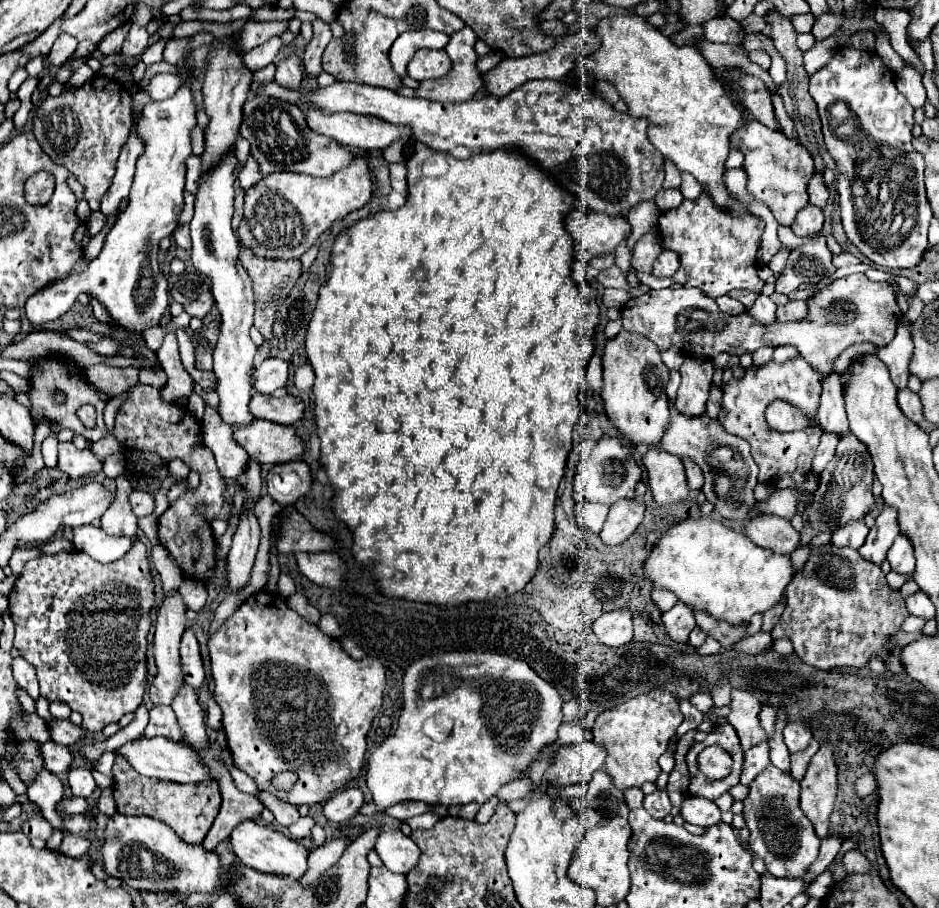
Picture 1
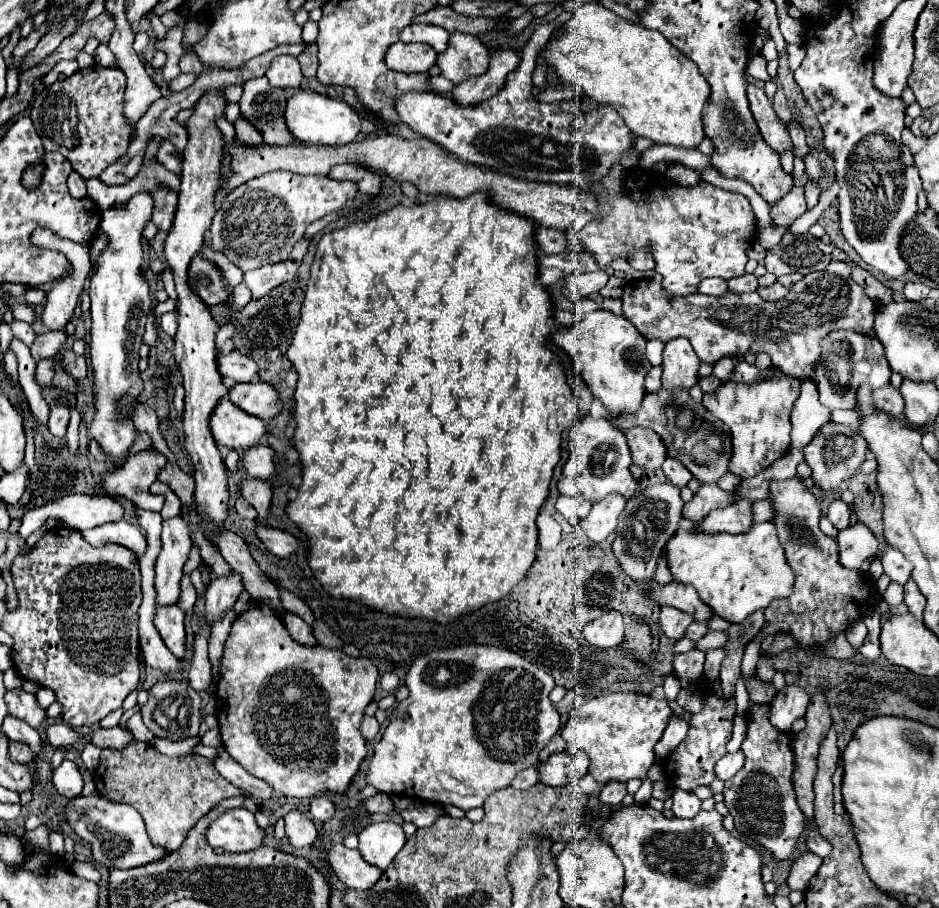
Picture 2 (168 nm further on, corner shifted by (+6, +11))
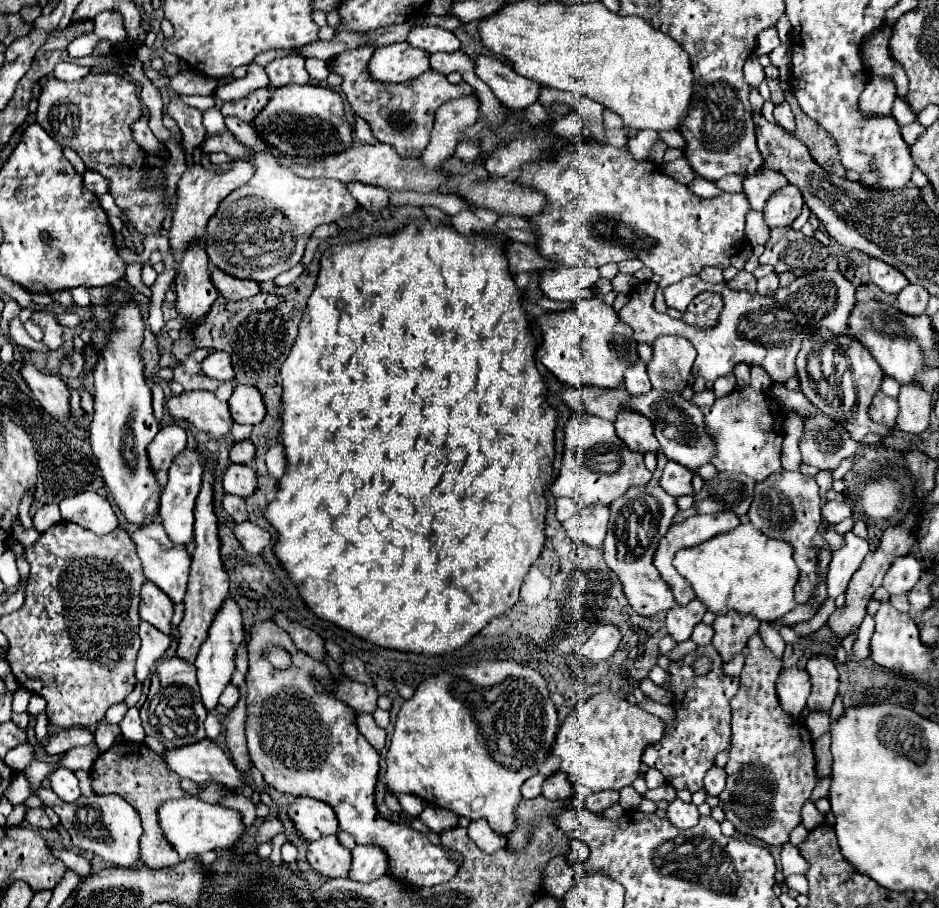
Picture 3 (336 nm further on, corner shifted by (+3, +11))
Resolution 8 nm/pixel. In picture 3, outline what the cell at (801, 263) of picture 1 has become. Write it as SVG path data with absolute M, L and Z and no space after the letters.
M774 228L764 248L760 264L774 266L778 274L792 270L796 276L802 276L826 266L822 258L824 246L816 238L804 236L800 230Z

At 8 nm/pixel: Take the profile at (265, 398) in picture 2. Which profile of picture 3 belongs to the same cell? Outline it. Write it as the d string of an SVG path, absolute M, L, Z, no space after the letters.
M236 384L230 400L230 414L234 422L238 424L260 424L266 416L266 404L258 388L246 386L246 384Z

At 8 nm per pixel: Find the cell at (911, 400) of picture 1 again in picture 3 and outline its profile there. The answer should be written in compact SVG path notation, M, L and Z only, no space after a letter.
M878 394L872 402L872 406L868 408L868 416L872 422L886 424L886 426L894 428L894 418L898 416L898 400Z

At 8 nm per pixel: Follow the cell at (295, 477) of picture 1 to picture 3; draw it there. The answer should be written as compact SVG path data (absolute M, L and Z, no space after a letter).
M250 440L236 442L230 450L230 460L234 464L252 464L256 458L256 446Z

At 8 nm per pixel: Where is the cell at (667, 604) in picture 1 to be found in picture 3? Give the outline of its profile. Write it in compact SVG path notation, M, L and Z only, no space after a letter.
M716 512L716 514L710 514L710 516L708 516L708 514L696 514L696 516L688 518L688 520L684 520L682 524L672 524L672 526L670 526L670 532L668 532L668 534L660 540L660 544L658 544L658 550L656 550L656 554L654 554L654 566L658 568L662 580L664 580L666 584L670 584L670 588L672 588L672 592L674 592L678 604L684 606L684 604L688 604L690 600L694 600L694 590L690 588L690 584L688 584L682 576L678 576L678 570L676 570L674 564L672 564L674 554L676 554L680 548L698 546L698 544L702 544L702 542L714 538L716 534L730 532L730 530L734 530L738 524L740 524L740 520L738 520L738 516L734 516L734 512Z

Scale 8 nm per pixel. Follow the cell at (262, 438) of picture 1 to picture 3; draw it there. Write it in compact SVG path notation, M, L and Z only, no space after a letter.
M194 390L172 396L168 400L168 412L176 420L188 420L210 438L224 438L234 426L228 404L220 402L208 390Z

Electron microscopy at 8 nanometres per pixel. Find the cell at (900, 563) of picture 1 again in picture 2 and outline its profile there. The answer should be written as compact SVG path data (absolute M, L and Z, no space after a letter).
M885 548L883 568L885 568L885 574L891 578L891 582L897 582L901 586L909 580L913 570L911 562L907 562L901 552L895 552L895 548Z

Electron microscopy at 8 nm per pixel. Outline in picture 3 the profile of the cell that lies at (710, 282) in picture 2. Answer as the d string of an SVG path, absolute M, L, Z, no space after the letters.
M704 268L704 270L700 272L700 278L702 278L704 282L710 282L710 284L724 284L724 282L726 282L720 268Z

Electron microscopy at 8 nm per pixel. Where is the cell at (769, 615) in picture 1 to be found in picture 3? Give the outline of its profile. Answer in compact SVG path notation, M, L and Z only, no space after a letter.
M728 612L728 614L718 614L712 628L716 632L712 638L712 644L716 646L722 660L730 662L736 654L742 652L750 636L758 632L760 620L750 614Z

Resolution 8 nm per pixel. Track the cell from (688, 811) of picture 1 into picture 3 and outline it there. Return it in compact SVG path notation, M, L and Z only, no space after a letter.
M680 798L670 802L666 812L668 812L668 820L678 828L692 828L700 820L698 808L692 802L682 802Z

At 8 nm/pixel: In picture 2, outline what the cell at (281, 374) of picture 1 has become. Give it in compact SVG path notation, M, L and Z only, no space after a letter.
M237 350L217 356L217 372L235 382L257 382L257 364L255 360L243 356Z

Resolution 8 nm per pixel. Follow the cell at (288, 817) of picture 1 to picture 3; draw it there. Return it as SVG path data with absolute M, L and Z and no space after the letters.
M208 738L190 746L172 748L162 756L168 768L172 768L178 776L194 780L198 784L218 782L230 790L240 790L244 786L244 778L234 762Z

